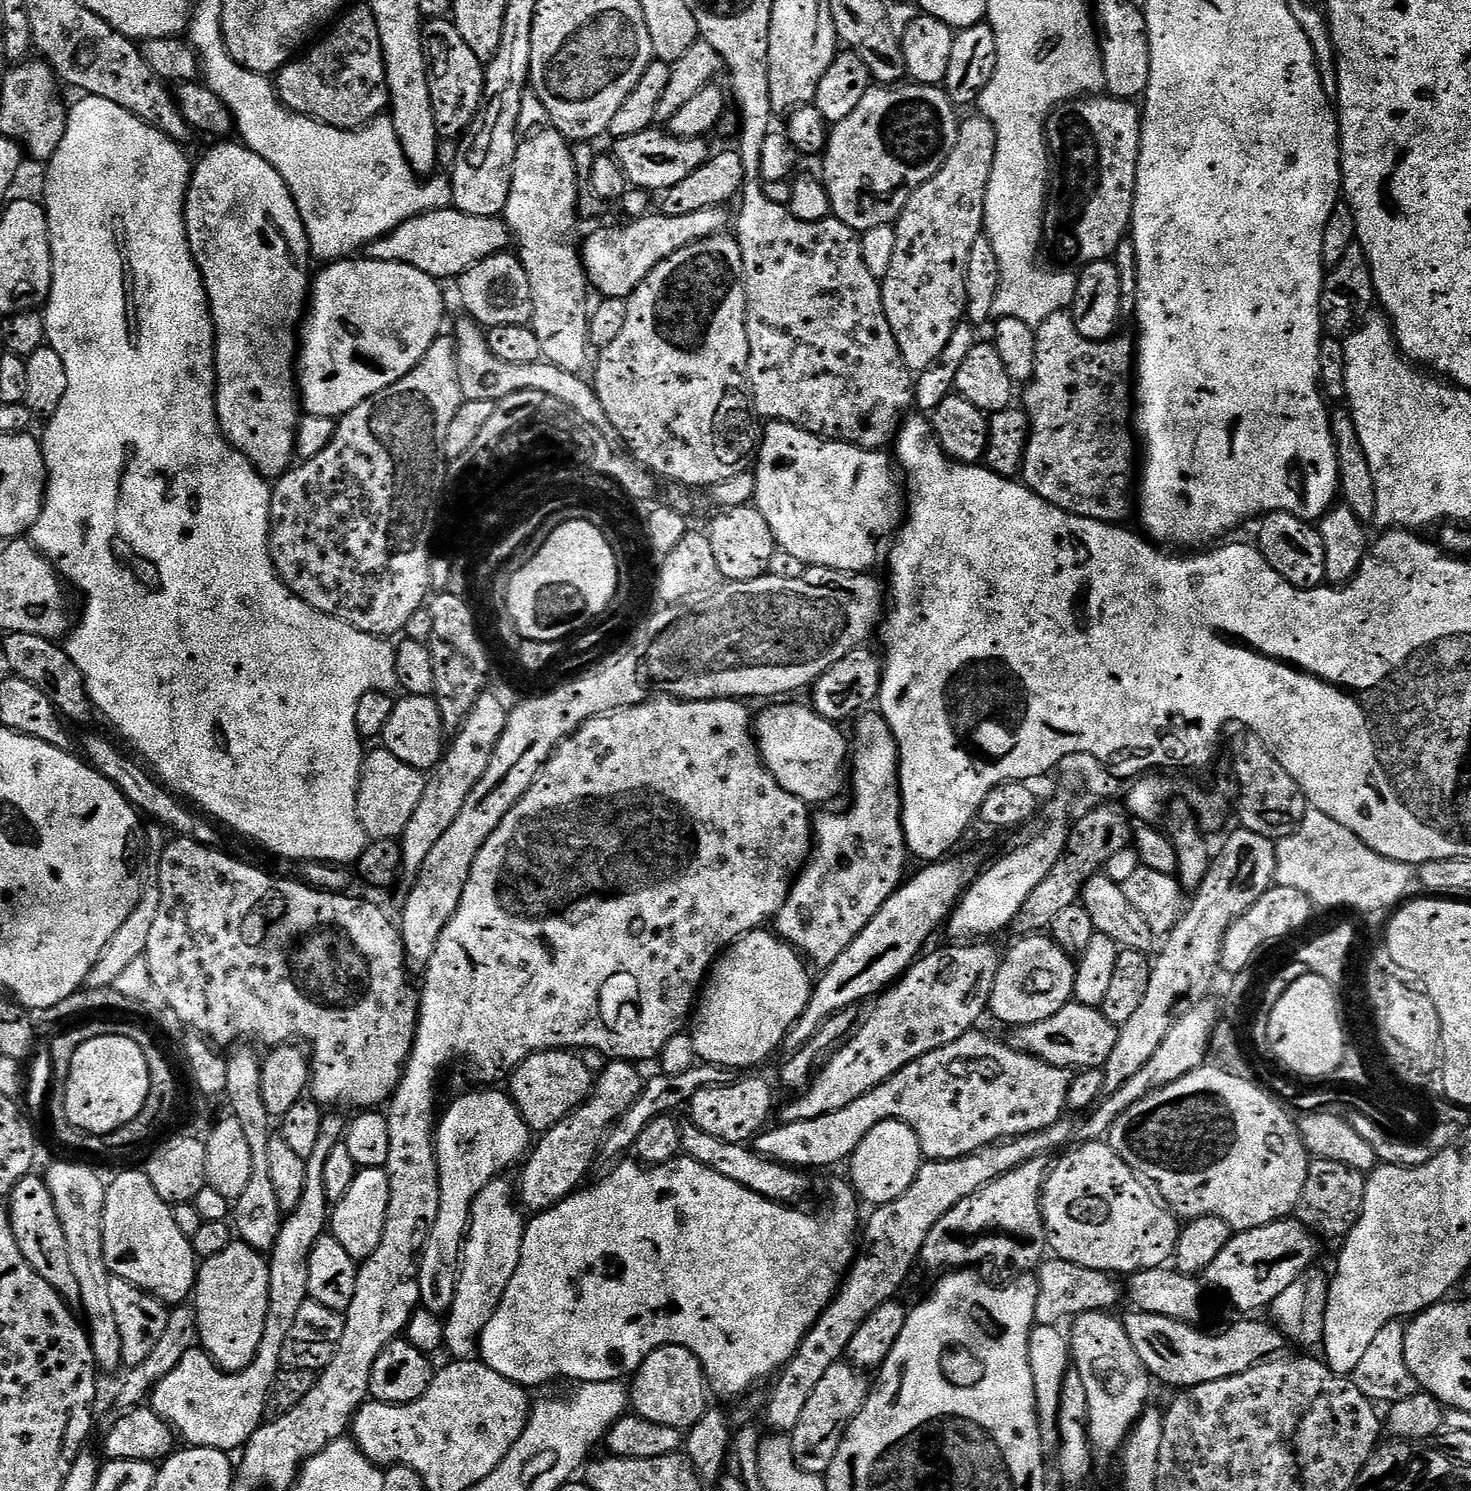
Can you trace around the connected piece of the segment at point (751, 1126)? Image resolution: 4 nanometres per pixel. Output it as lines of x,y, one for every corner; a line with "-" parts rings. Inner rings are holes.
756,1074
745,1075
748,1076
745,1080
733,1079
730,1084
700,1088
688,1099
687,1119
698,1126
698,1130
706,1130
706,1134
714,1134
714,1138
722,1138
722,1142
747,1145
769,1123
768,1115
772,1112
771,1086
762,1077
752,1075

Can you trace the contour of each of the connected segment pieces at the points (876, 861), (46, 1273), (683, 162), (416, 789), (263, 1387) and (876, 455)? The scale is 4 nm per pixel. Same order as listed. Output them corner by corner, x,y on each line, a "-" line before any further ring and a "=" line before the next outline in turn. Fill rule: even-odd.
868,710
863,714
857,715
854,720
856,724
856,740
854,736
854,764
856,760
856,805
849,812
828,812
832,810
824,810
819,817
814,820
814,843
810,849
810,855
806,863
799,869
798,875
793,879
792,888
788,891
788,897
783,906
776,911
774,917
775,935
781,940
785,940
787,944
791,944
801,957
807,958
813,965
817,964
820,970
829,968
834,962
834,958
838,958
838,954
842,954
842,950
846,950
846,946
850,946
850,942
854,942
856,937
864,927
874,918
874,914
878,914
878,910
882,910
882,906
887,902
896,889
900,887
905,879
904,859
909,859
910,853
904,843
904,821
902,819
902,805
900,802
900,747
896,745
894,734
890,730
890,726
886,722
886,718
881,716
879,711
=
29,1174
21,1178
12,1188
10,1199
7,1201
6,1207
14,1230
14,1238
18,1242
18,1250
22,1250
26,1262
30,1262
33,1270
42,1278
46,1278
46,1282
50,1282
50,1286
54,1286
54,1290
58,1290
58,1294
65,1300
76,1302
79,1301
80,1295
78,1282
75,1281
70,1267
70,1253
66,1250
66,1234
62,1234
62,1222
58,1222
58,1210
54,1210
54,1200
48,1189
47,1179
43,1175
36,1175
=
664,130
656,131
630,134
630,138
615,141
610,149
612,159
618,162
629,185
633,189
647,190
652,194
663,193
665,188
682,182
682,178
689,174
694,174
694,170
698,170
698,166
702,166
702,162
706,162
710,155
710,148
704,145
703,139
683,140
=
383,746
369,751
360,767
360,785
356,791
356,813
364,832
372,840
396,840
406,830
406,822
410,822
410,814
414,814
414,806
418,806
418,798
422,798
425,773
414,766
406,766
406,762
394,758
=
325,1115
320,1121
320,1137
304,1166
306,1180
302,1198
293,1212
283,1217
280,1233
274,1242
268,1262
268,1313
264,1319
262,1340
258,1342
256,1357
241,1372
225,1372
212,1363
203,1347
194,1346
166,1374
150,1393
150,1406
171,1424
185,1445
197,1448
222,1449
234,1452
241,1449
266,1420
268,1391
274,1378
282,1371
280,1359
286,1334
298,1315
298,1306
308,1299
306,1270
308,1255
314,1242
325,1235
330,1220
330,1205
326,1186
322,1183
322,1166
334,1146
341,1143
346,1127
345,1117
=
781,420
765,423
763,427
764,437
761,440
759,437
754,465
754,506
776,539
777,549
814,568
861,574
872,570
880,556
880,544
876,540
886,539
892,531
893,535
902,516
902,484
896,481
897,469
890,456
888,461
887,451
859,448
853,444
843,444
841,440
824,440

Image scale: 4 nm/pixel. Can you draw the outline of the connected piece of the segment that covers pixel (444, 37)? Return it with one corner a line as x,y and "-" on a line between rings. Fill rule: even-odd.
451,19
428,20
420,29
422,34
422,54
426,58
426,78
430,90
430,106
434,110
434,126
437,137
455,141
463,137
468,127
476,120
476,113
484,103
484,70
485,65
478,56
466,46
462,34
458,34

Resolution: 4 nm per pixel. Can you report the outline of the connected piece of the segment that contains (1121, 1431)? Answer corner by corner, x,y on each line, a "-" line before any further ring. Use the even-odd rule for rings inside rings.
1087,1312
1075,1317
1070,1327
1070,1356
1078,1374
1082,1374
1082,1382
1086,1382
1086,1398
1090,1402
1088,1438
1097,1453
1115,1453
1149,1403
1150,1376
1130,1344
1123,1323
1112,1314

